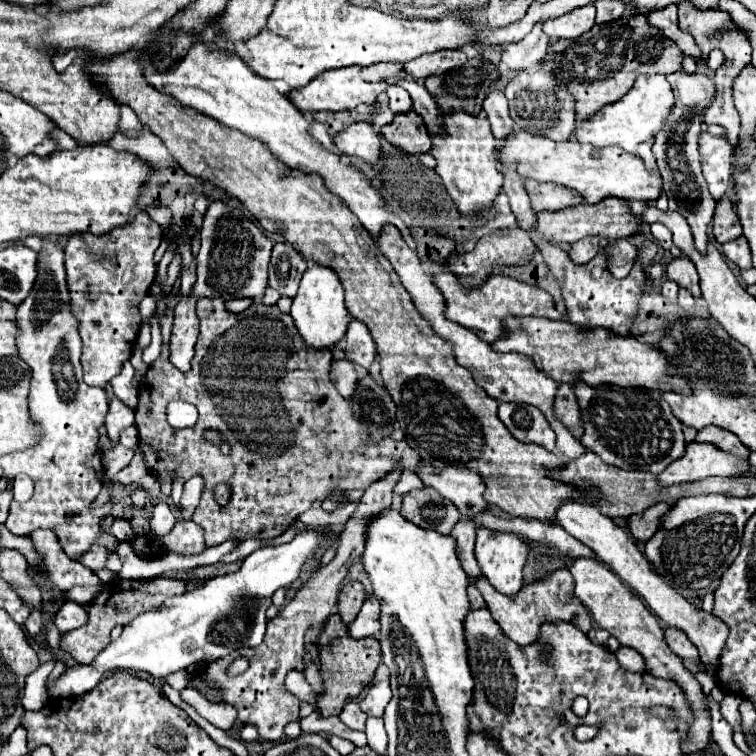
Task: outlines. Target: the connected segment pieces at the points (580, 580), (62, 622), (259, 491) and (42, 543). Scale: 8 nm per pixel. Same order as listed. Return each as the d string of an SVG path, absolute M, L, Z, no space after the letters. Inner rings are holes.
M576 558L570 566L570 574L574 578L574 596L586 606L586 610L592 614L594 622L600 628L608 630L614 638L618 638L618 642L622 646L630 646L630 648L638 650L646 660L648 672L656 674L658 678L672 678L672 680L680 682L680 686L688 694L688 700L692 702L694 714L696 714L692 730L688 730L690 734L688 734L688 742L684 744L684 752L692 754L698 748L706 748L708 740L710 740L710 714L706 712L704 692L702 692L698 680L694 678L694 674L682 666L682 660L676 654L672 654L672 650L664 642L664 630L660 628L658 618L646 608L646 604L630 588L626 588L622 584L622 580L606 564L588 560L588 558Z
M64 602L64 604L60 604L58 612L54 614L54 624L56 624L60 636L70 632L70 630L74 630L76 626L84 626L86 620L88 618L86 618L84 606L80 606L76 602Z
M200 298L196 304L196 314L200 320L200 334L198 334L196 350L194 350L196 354L192 358L190 372L180 372L176 366L172 366L170 348L162 350L160 358L150 366L150 370L142 378L140 400L136 408L136 428L140 432L140 450L144 454L146 466L152 472L158 472L156 474L158 478L168 476L176 480L180 476L188 480L196 474L204 476L206 490L202 494L198 508L194 510L192 520L204 528L206 546L216 546L224 542L224 538L228 538L228 534L236 530L236 522L244 522L244 530L240 530L240 534L244 534L246 538L260 538L260 540L276 538L282 532L286 532L286 528L296 520L296 516L306 512L314 500L326 500L328 486L342 486L344 490L366 490L368 482L382 478L388 470L392 470L392 466L396 466L394 462L402 462L404 468L416 470L416 466L420 464L420 456L406 442L384 438L380 446L364 446L364 430L360 430L360 422L352 418L348 400L344 400L342 396L336 398L336 388L328 380L328 366L332 354L316 352L312 346L308 346L300 336L300 332L296 330L292 316L280 312L276 304L274 306L252 304L248 310L234 314L226 310L222 298ZM218 358L250 358L250 366L238 368L228 362L226 364L218 362ZM282 382L292 384L294 388L298 388L300 394L306 394L304 398L308 398L308 402L304 404L308 408L282 408L284 402L280 402L280 398L270 398L270 396L280 396L282 394L280 390L284 392L288 390L286 394L292 396L290 394L292 388L290 386L284 388ZM216 390L218 394L222 392L226 396L230 390L236 392L240 390L240 394L244 394L246 398L214 398ZM170 400L184 400L194 404L200 412L198 424L184 430L172 428L166 420L166 406ZM204 428L216 428L224 434L224 438L232 446L230 456L224 456L218 448L210 446L210 442L204 440L202 436ZM220 482L230 486L230 506L222 506L222 508L214 498L214 488Z
M34 530L28 534L28 538L34 544L34 550L38 556L42 556L42 568L48 576L48 580L60 590L66 592L74 586L102 586L102 580L84 564L78 560L70 560L62 546L58 544L58 538L52 530Z

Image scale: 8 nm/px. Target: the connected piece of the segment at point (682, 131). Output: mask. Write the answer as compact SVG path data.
M702 64L696 68L694 74L674 72L674 74L666 76L676 94L676 106L672 108L672 114L668 116L666 126L656 136L656 142L652 148L656 154L656 162L658 162L662 180L664 180L664 190L668 194L670 208L684 214L684 218L688 220L688 224L692 228L694 242L696 242L698 250L704 250L704 246L706 246L706 240L708 240L706 230L708 230L708 224L712 222L714 206L716 206L716 200L708 194L708 186L706 186L702 170L700 170L700 154L698 154L700 124L704 118L704 110L708 108L708 104L714 98L712 74L714 74L714 70L710 70L706 64Z

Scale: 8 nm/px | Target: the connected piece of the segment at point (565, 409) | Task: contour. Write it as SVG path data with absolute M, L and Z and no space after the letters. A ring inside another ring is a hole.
M564 382L558 384L556 396L554 396L554 414L564 426L568 426L570 434L576 440L580 440L580 436L584 434L584 430L580 426L580 410L576 406L576 396L572 396L570 386Z

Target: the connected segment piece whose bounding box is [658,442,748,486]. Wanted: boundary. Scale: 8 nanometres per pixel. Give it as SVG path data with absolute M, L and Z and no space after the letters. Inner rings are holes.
M690 442L686 454L674 460L662 474L658 474L658 484L674 486L684 482L702 480L708 476L736 476L748 472L748 460L724 454L712 444Z

